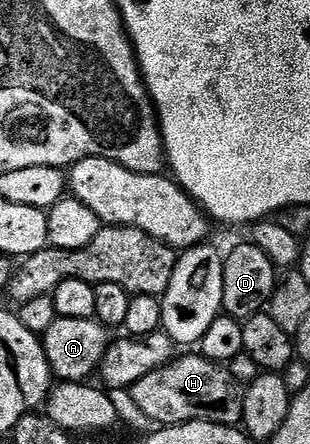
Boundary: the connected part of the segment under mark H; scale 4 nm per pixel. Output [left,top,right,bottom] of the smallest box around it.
[131,354,245,426]

